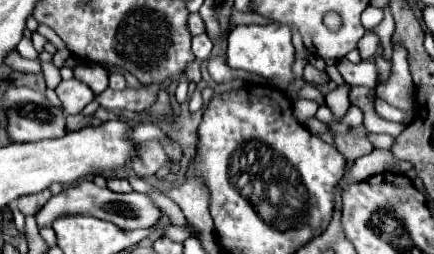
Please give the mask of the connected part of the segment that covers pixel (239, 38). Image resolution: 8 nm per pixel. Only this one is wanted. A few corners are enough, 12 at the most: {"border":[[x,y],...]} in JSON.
{"border":[[287,24],[235,26],[227,64],[287,90],[295,48]]}

